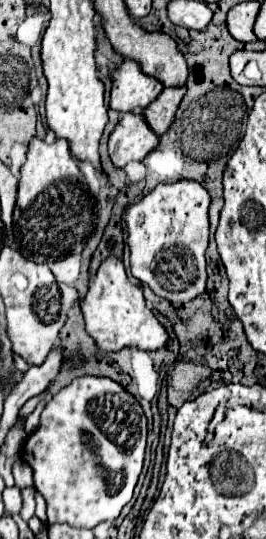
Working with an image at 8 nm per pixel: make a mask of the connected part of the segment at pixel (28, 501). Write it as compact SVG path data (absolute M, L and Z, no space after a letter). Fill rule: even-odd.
M34 486L22 490L22 510L20 510L20 518L26 520L26 522L34 516L34 492L36 492Z

